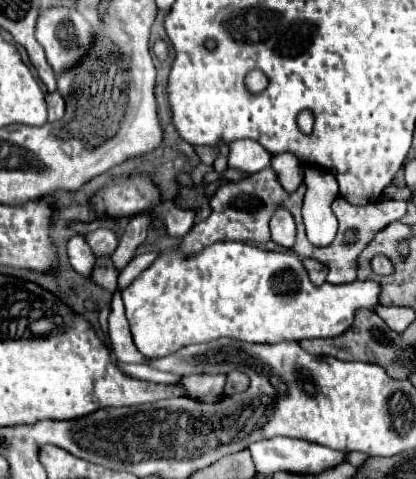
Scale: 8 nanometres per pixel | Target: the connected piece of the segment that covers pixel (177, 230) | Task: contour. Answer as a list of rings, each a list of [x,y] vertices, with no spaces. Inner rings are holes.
[[[165,203],[163,209],[161,209],[161,215],[165,219],[167,227],[167,235],[171,239],[181,239],[185,237],[191,227],[195,225],[195,211],[189,209],[183,209],[181,207],[175,207],[173,203]]]

